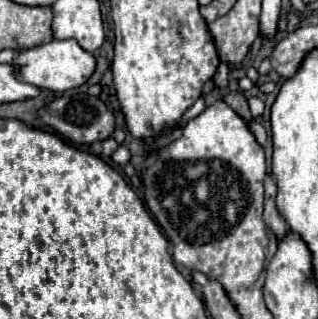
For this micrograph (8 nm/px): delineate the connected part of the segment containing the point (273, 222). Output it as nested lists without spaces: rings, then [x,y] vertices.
[[[267,177],[265,179],[265,211],[263,211],[263,221],[277,235],[277,239],[283,239],[287,235],[289,227],[281,219],[281,215],[279,215],[279,211],[275,207],[275,193],[277,193],[277,185],[275,185],[273,177]]]

